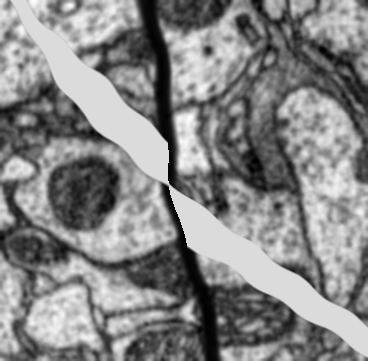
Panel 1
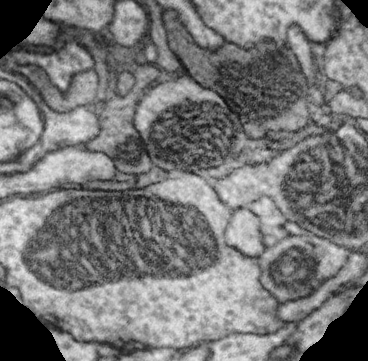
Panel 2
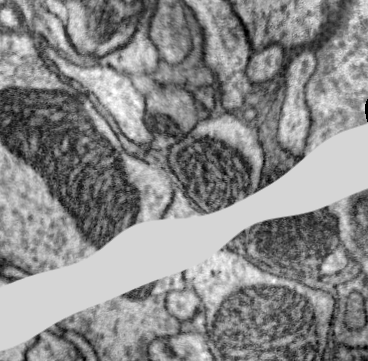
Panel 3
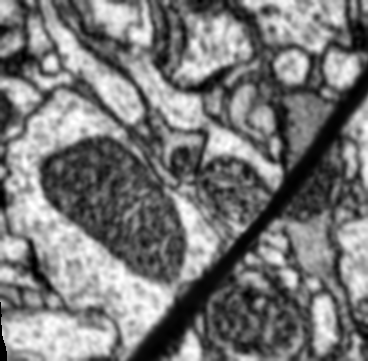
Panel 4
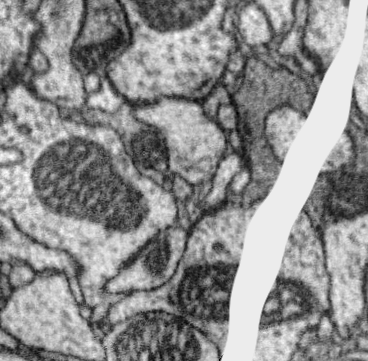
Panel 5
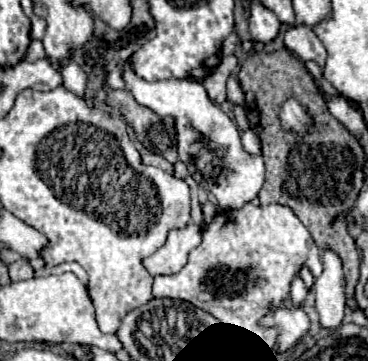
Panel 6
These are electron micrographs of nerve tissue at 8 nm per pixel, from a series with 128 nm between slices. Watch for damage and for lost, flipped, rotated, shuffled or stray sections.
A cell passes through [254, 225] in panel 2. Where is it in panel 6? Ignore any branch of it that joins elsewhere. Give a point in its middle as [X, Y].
[171, 259]

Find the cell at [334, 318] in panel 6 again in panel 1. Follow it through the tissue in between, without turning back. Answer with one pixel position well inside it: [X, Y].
[346, 217]

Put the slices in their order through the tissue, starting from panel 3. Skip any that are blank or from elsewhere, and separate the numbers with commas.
3, 2, 4, 6, 5, 1

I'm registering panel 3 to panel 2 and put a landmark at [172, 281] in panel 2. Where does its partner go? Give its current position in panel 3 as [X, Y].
[75, 228]

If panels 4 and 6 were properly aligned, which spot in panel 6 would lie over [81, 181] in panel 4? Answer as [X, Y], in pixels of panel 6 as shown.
[62, 158]

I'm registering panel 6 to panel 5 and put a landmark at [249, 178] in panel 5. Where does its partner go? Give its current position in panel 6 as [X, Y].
[264, 166]

